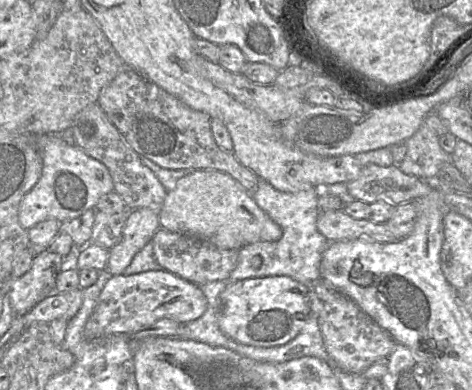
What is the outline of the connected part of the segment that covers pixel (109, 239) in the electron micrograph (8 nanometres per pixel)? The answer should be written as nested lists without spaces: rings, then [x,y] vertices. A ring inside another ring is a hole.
[[[95,209],[91,241],[110,250],[121,241],[128,214],[109,214]]]

